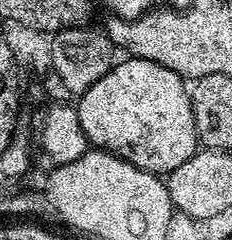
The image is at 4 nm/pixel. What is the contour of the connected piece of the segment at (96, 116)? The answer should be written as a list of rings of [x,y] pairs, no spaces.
[[[124,58],[116,62],[101,77],[101,81],[89,85],[83,94],[78,96],[77,106],[81,117],[81,129],[85,129],[85,137],[92,148],[110,151],[111,154],[127,159],[142,171],[166,177],[177,165],[185,165],[189,157],[200,150],[197,129],[193,125],[193,109],[191,93],[183,76],[173,73],[173,69],[165,69],[165,65],[157,65],[144,59]]]

